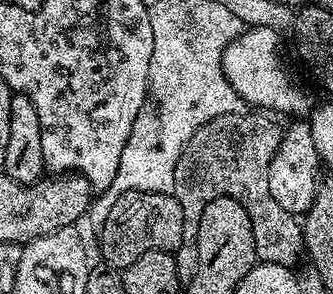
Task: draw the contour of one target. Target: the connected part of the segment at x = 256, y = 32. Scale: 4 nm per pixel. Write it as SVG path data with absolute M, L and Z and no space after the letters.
M246 27L242 34L228 44L222 55L226 80L238 94L239 100L247 99L258 106L255 108L265 109L267 112L287 111L290 115L297 111L305 112L305 97L286 80L286 75L282 72L282 59L278 56L278 35L279 32L273 27Z

